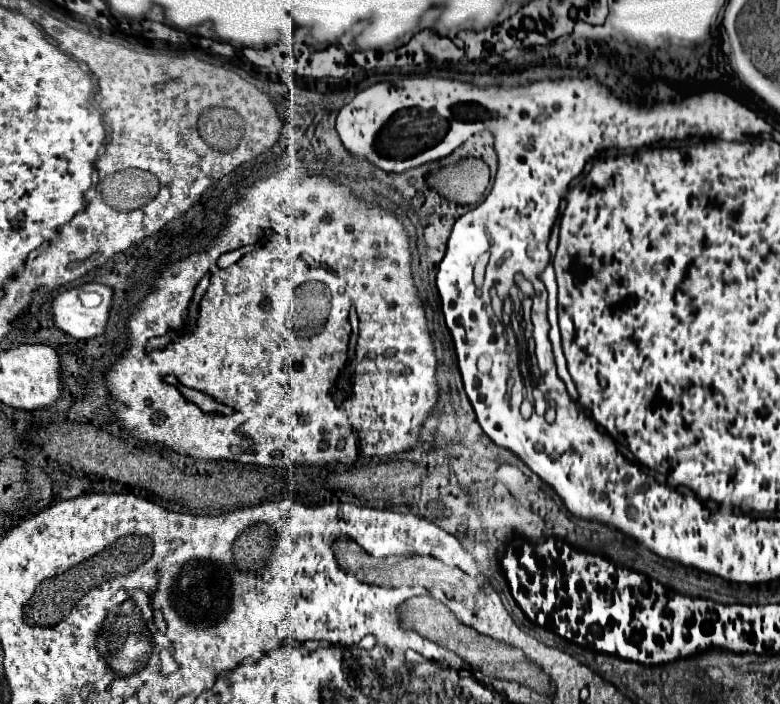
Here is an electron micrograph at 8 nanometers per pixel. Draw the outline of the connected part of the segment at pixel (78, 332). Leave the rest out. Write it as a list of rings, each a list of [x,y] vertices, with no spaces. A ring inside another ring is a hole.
[[[89,282],[89,284],[83,284],[83,286],[75,286],[71,290],[65,290],[61,292],[51,308],[53,308],[53,318],[55,318],[55,324],[57,328],[61,328],[63,332],[67,332],[69,336],[73,338],[95,338],[95,336],[101,336],[105,334],[107,330],[107,320],[109,320],[109,314],[111,314],[111,304],[113,304],[113,288],[105,286],[105,284],[99,284],[99,282]],[[91,296],[97,296],[97,300],[93,302]]]

